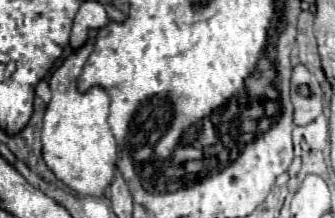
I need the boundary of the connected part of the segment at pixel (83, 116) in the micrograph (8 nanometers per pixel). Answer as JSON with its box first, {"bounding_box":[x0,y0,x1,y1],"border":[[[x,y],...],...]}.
{"bounding_box":[42,30,118,196],"border":[[[90,30],[86,44],[74,50],[50,76],[52,100],[46,106],[44,126],[42,126],[42,154],[48,168],[62,180],[68,188],[80,196],[102,196],[104,188],[112,182],[116,172],[118,146],[114,134],[108,126],[110,96],[104,92],[104,98],[98,98],[98,86],[92,86],[88,92],[76,90],[78,74],[84,70],[84,62],[94,50],[98,30]]]}

